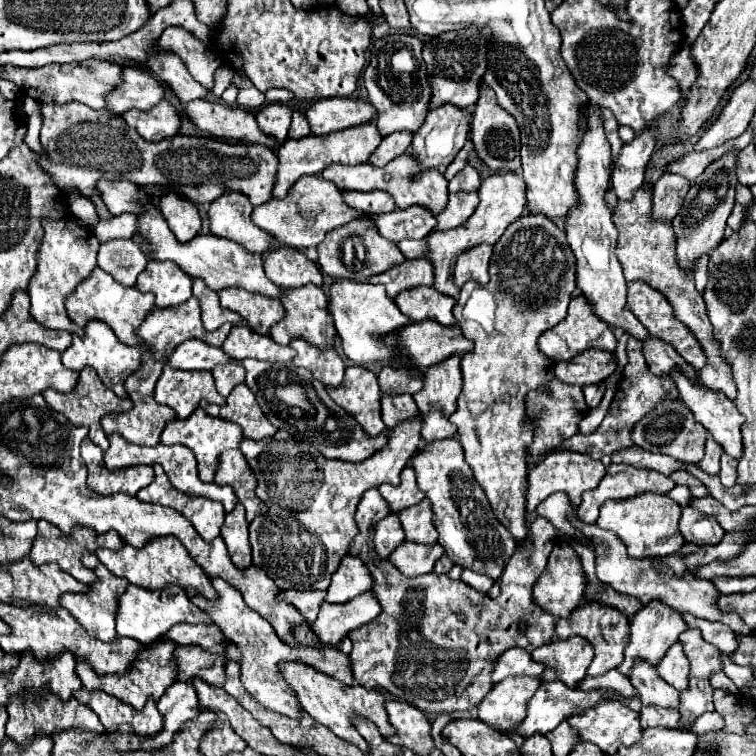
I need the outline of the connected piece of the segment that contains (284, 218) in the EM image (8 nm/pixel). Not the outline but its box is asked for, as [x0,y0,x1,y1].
[252,176,358,250]

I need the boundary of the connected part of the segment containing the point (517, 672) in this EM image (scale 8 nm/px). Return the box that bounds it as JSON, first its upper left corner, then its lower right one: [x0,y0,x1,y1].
[494,648,546,682]

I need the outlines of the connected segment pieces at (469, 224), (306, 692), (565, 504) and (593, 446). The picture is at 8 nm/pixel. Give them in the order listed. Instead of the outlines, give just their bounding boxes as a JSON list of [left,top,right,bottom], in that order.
[[426,174,526,298],[278,662,394,750],[536,494,586,544],[558,338,678,460]]

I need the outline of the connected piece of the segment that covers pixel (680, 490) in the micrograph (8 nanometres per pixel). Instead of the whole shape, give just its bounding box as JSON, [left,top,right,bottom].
[668,486,690,506]

